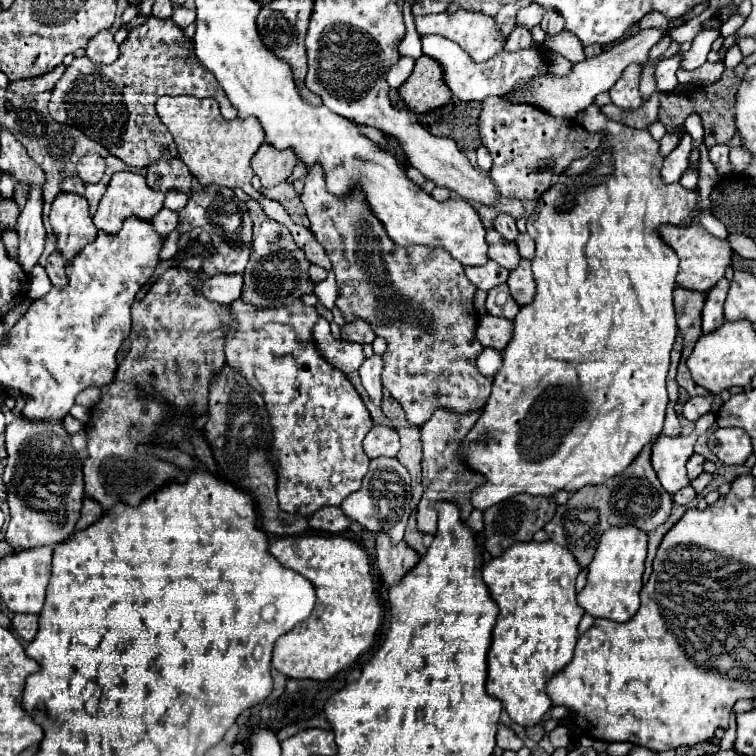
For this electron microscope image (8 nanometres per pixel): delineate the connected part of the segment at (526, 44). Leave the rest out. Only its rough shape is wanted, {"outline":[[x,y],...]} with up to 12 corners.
{"outline":[[516,26],[508,36],[504,50],[516,52],[534,42],[530,30]]}

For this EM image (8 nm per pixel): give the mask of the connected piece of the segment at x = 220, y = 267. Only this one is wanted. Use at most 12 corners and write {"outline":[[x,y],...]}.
{"outline":[[230,188],[194,190],[180,228],[202,228],[204,272],[242,274],[252,242],[246,204]]}

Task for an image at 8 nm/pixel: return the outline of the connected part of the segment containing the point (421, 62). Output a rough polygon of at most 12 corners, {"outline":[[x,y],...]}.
{"outline":[[430,56],[416,60],[398,96],[414,114],[452,98]]}

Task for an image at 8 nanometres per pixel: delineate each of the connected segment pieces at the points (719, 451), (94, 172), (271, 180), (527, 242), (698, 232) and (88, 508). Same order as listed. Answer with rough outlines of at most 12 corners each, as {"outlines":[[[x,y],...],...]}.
{"outlines":[[[716,428],[708,448],[724,464],[744,464],[750,436],[740,428]],[[94,152],[80,158],[84,184],[100,182],[104,158]],[[262,144],[252,170],[264,188],[292,174],[296,156]],[[528,234],[516,240],[522,258],[534,258],[534,244]],[[700,224],[660,226],[680,258],[676,286],[708,292],[732,248]],[[84,500],[84,512],[76,532],[102,518],[102,508],[94,500]]]}

